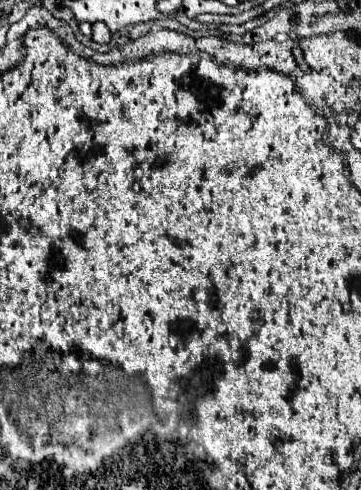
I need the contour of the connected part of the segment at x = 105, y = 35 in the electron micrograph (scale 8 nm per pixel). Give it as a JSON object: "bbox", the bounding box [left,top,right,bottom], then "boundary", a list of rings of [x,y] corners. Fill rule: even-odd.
{"bbox":[93,23,113,43],"boundary":[[[93,23],[93,41],[97,43],[109,43],[113,37],[113,33],[109,31],[109,27],[105,23]]]}

